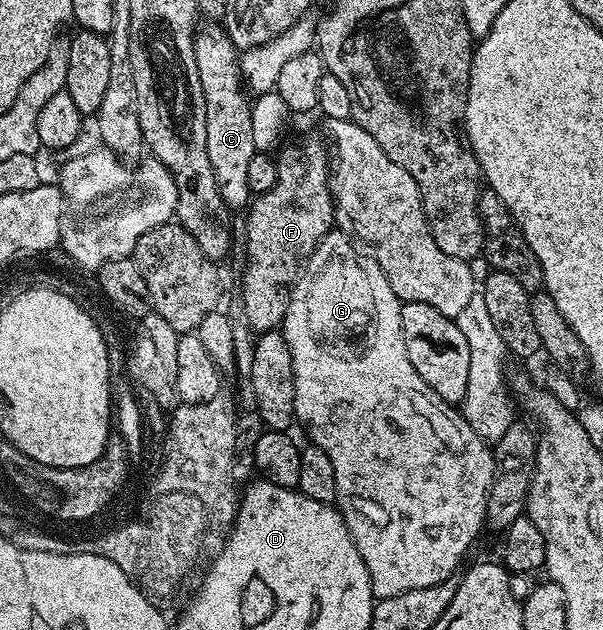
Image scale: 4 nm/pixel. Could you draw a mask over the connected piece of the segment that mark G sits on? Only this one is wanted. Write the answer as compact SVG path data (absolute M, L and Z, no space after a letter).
M333 228L312 249L312 255L305 261L299 278L292 284L290 304L286 308L282 333L290 348L294 364L295 421L304 425L304 430L308 433L307 441L322 448L322 452L330 456L330 464L334 464L334 481L338 484L334 505L344 517L350 536L366 564L366 572L370 572L373 595L381 599L402 596L402 592L414 592L418 588L442 584L461 569L460 561L463 560L464 553L471 548L472 541L480 534L480 529L485 529L488 489L498 469L498 462L494 457L493 447L482 441L478 432L470 428L470 424L466 424L463 413L453 403L442 400L442 396L435 394L430 384L426 384L426 380L422 380L422 376L414 372L414 364L410 364L410 356L406 356L400 297L396 295L394 288L390 288L390 280L382 272L375 257L360 258L355 244L348 237L345 231Z

